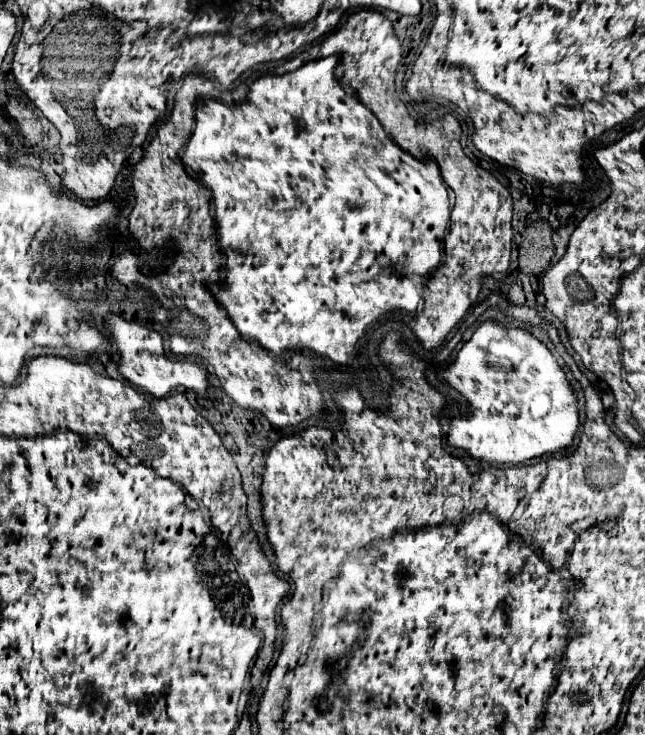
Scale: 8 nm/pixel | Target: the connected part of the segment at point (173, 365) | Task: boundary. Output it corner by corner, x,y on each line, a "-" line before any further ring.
111,314
107,322
113,330
113,338
115,338
119,354
121,354
119,372
131,384
145,388
151,396
165,396
169,390
173,390
177,386
185,386
185,390
193,390
197,396
203,396
207,392
207,370
193,360
169,360
163,354
161,336
155,330
149,330
141,324
127,322
117,314

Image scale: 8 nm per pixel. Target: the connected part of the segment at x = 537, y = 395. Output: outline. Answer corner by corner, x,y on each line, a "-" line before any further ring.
495,320
483,322
475,330
473,338
465,342
463,348
457,352
453,364
439,372
439,378
447,386
457,390
469,406
467,418
451,420
447,442
453,448
465,450
475,462
517,466
543,454
561,452
569,448
575,438
579,426
579,410
571,384
553,354
547,350
547,346
535,340
523,328
505,328

